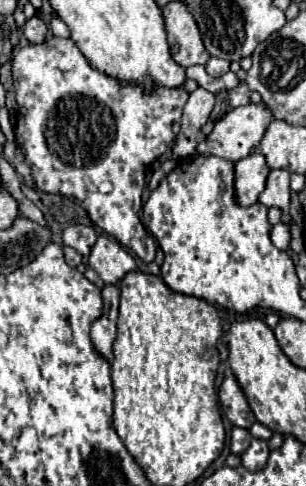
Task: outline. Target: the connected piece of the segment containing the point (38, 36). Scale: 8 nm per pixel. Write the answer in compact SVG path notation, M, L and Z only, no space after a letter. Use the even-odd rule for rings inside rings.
M33 16L31 20L27 20L27 24L23 26L23 34L25 38L31 42L31 44L41 44L45 40L45 34L47 34L47 26L41 18Z

